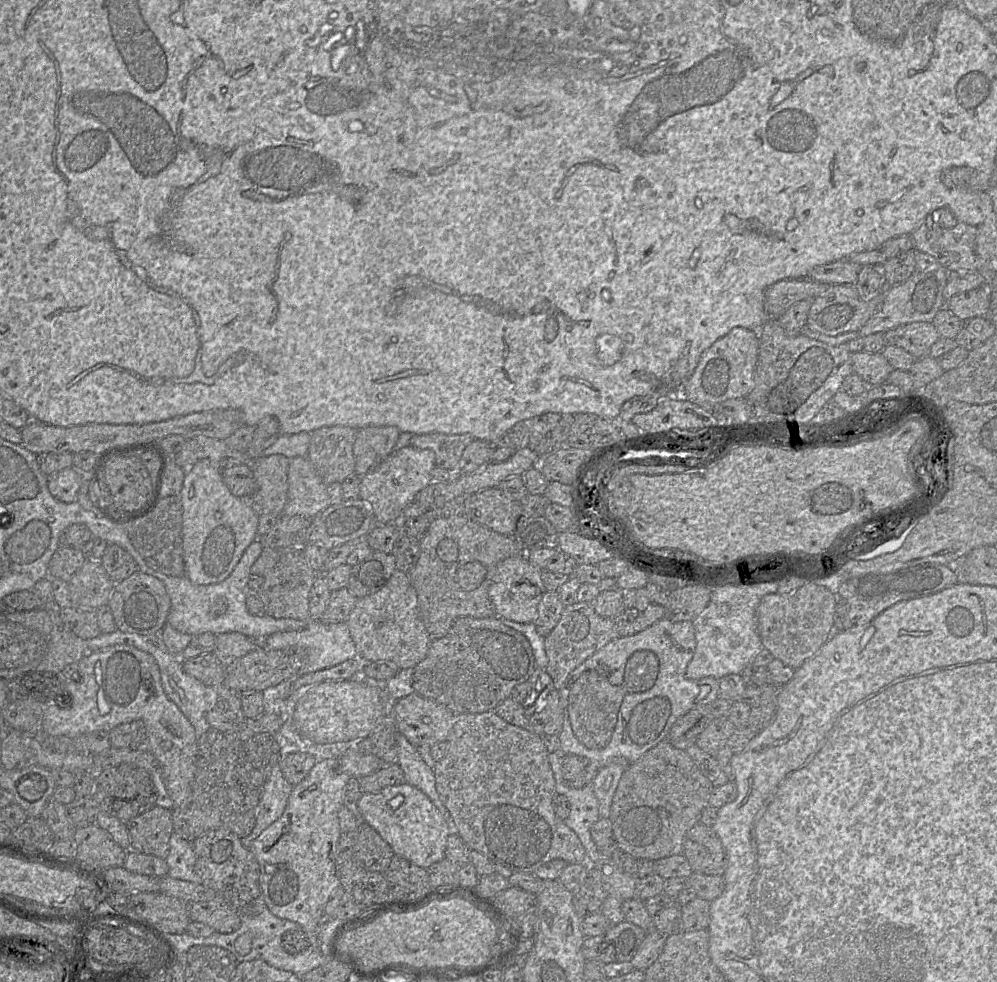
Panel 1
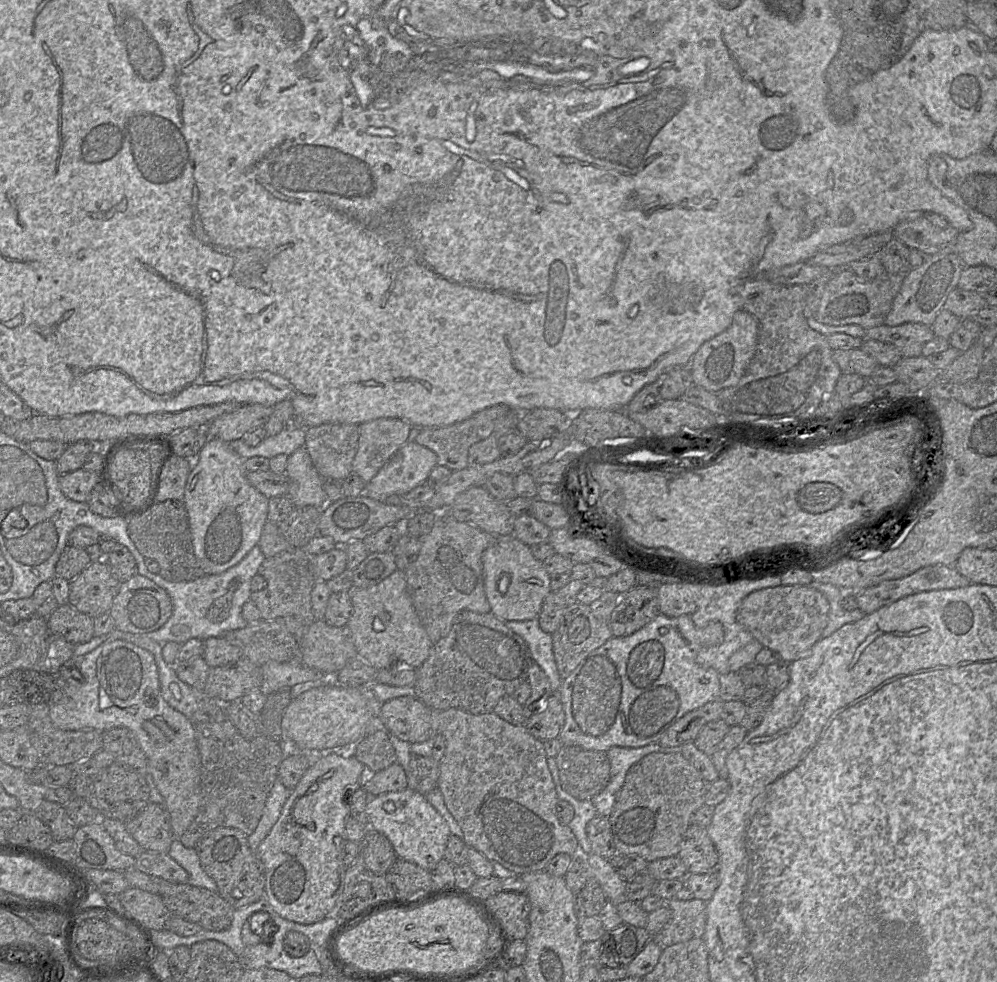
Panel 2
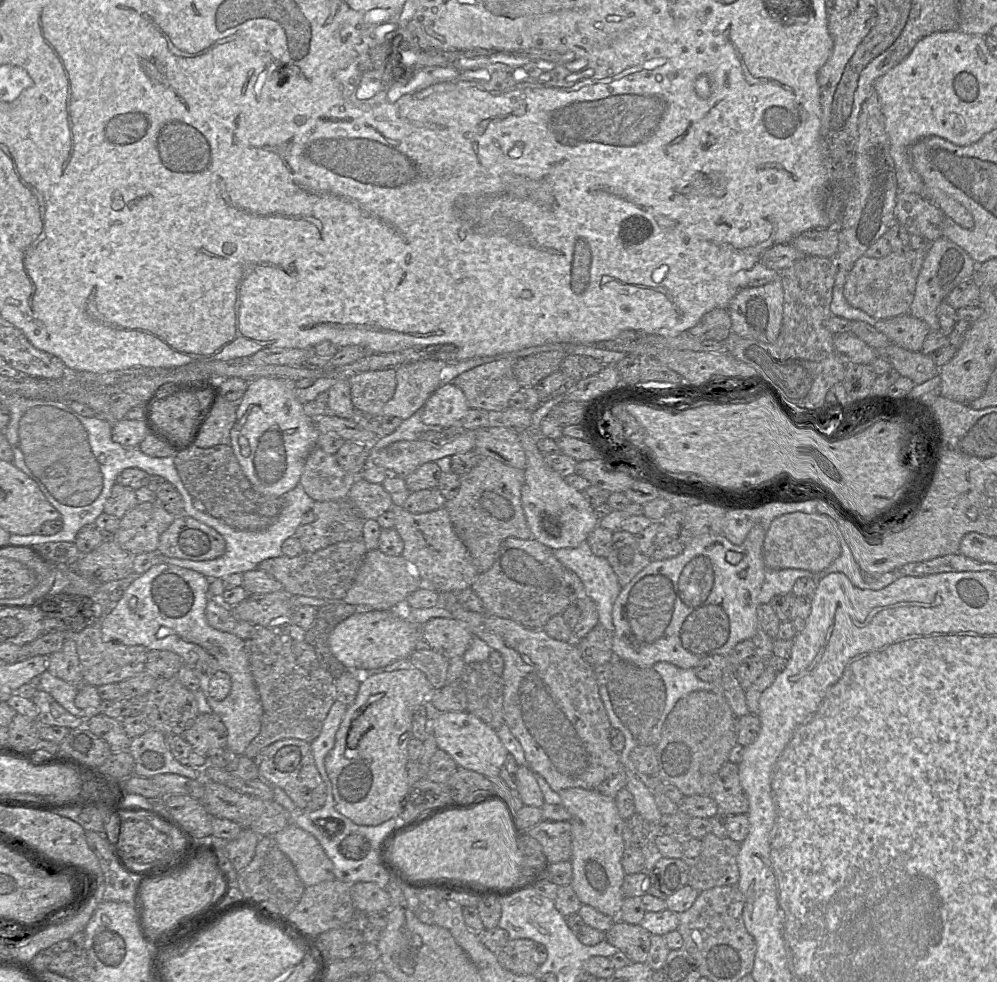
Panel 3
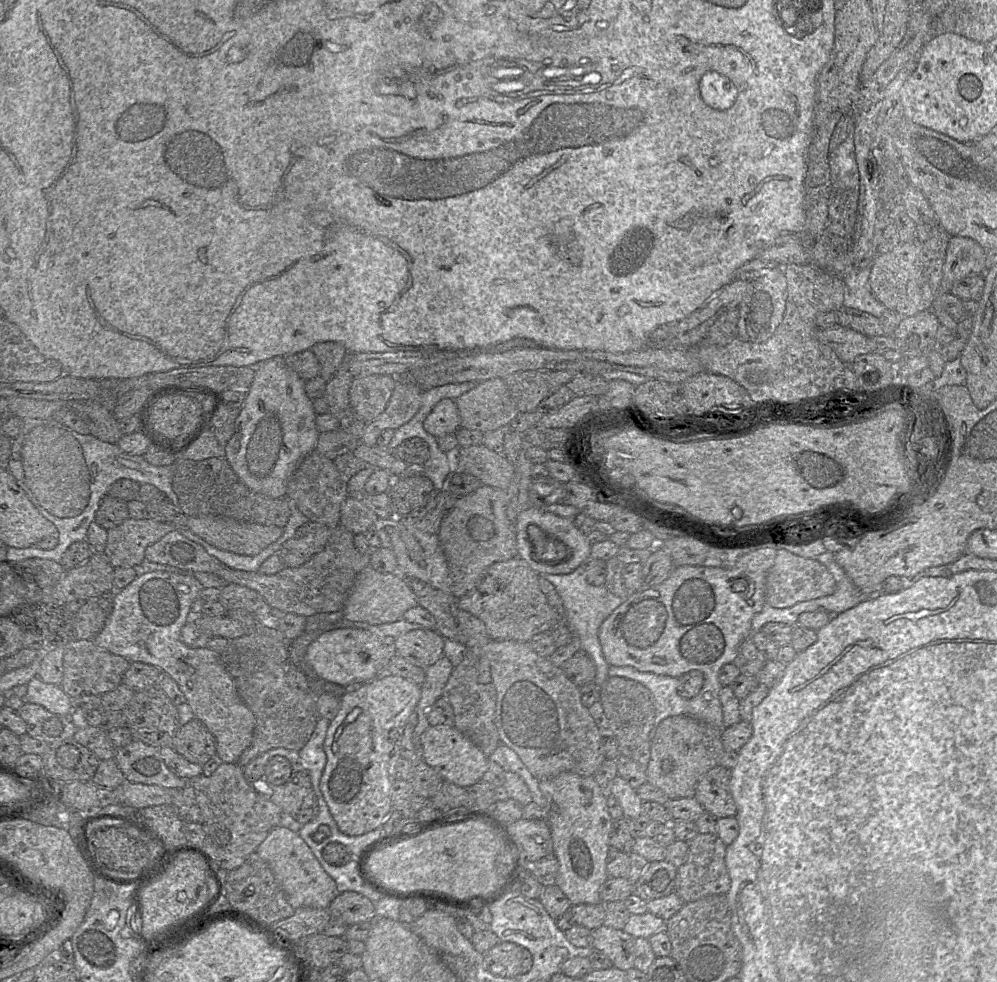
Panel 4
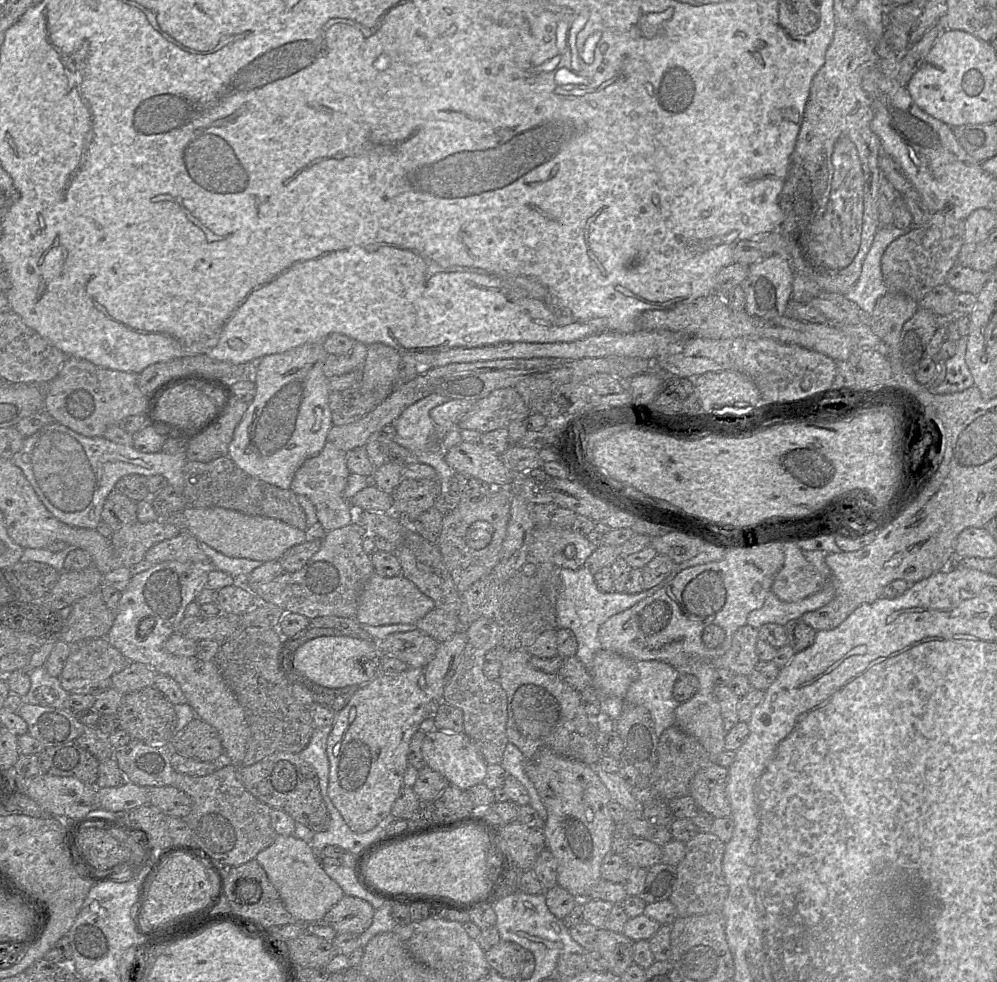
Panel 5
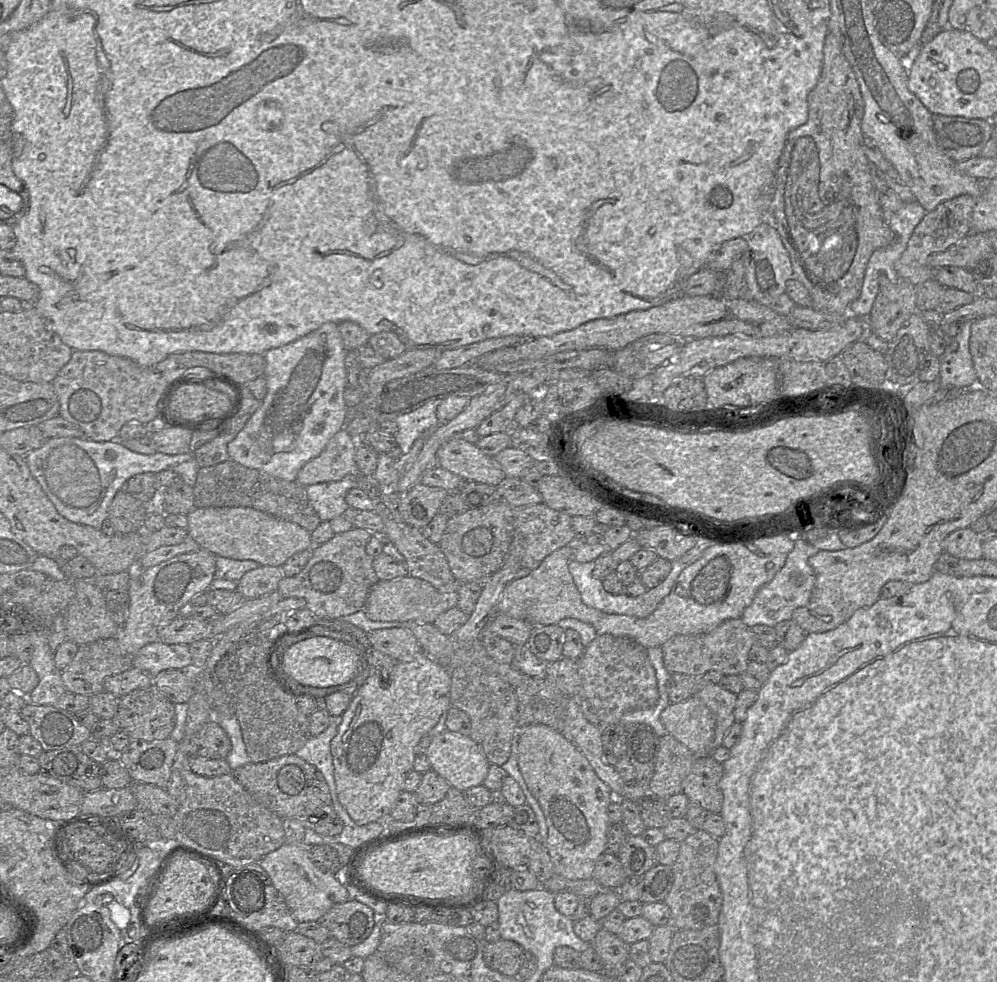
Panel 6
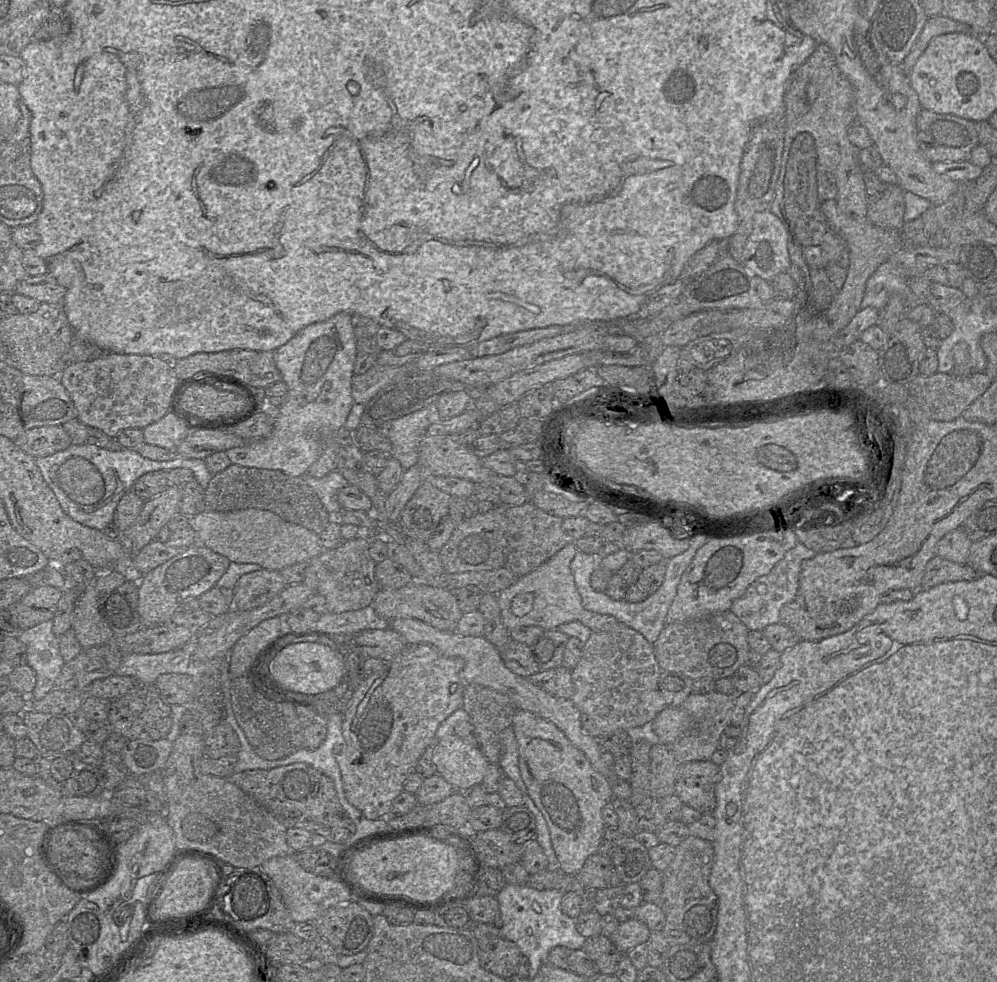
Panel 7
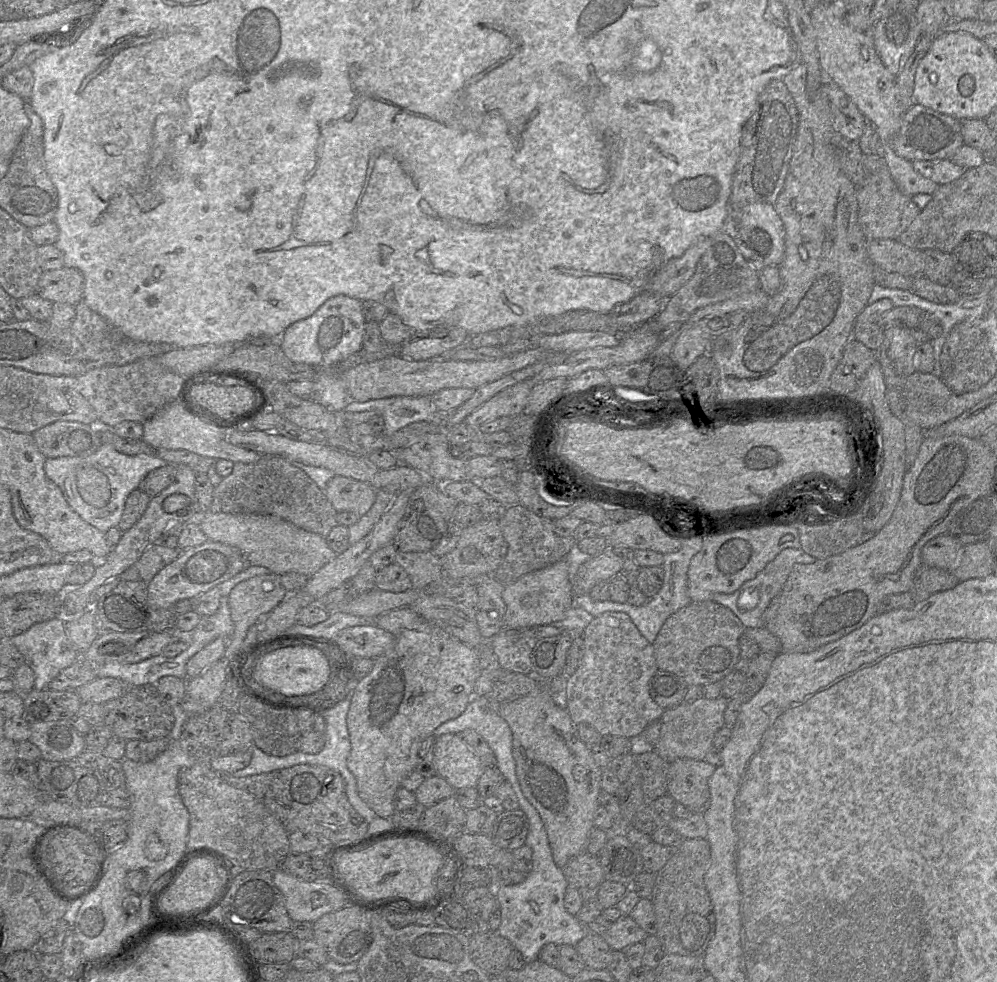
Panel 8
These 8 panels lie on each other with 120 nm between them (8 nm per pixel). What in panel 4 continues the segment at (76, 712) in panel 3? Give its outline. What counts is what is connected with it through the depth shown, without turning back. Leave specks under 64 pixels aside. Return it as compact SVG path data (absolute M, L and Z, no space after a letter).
M36 676L28 682L27 687L25 698L22 698L25 702L39 704L61 715L69 715L73 710L71 697L59 684L46 683Z

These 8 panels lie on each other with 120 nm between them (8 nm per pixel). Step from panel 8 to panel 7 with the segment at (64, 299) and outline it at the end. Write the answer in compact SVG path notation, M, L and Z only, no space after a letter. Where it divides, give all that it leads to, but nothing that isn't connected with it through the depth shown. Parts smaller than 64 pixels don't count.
M44 274L27 276L16 285L14 293L35 299L40 304L62 305L66 289L54 277Z

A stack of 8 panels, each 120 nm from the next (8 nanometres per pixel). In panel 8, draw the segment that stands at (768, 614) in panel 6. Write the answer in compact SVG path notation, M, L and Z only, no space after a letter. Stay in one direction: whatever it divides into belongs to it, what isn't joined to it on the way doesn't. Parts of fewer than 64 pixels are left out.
M786 548L769 562L754 579L745 582L733 593L712 595L712 601L729 608L740 619L745 628L763 627L763 613L771 600L781 592L793 566L798 563L811 564L816 560L801 548Z

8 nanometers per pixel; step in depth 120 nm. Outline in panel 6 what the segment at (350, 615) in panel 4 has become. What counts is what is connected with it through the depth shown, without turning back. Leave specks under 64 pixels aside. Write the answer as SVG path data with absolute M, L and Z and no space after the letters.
M409 575L394 580L379 580L370 590L363 610L372 621L434 623L436 618L454 606L454 595L436 590L429 582Z

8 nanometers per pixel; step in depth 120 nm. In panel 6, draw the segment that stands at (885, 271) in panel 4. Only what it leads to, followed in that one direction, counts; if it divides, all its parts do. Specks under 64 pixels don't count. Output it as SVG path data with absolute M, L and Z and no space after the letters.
M963 194L940 203L933 211L927 212L915 227L906 249L895 263L900 278L915 286L933 278L934 269L929 266L930 257L947 250L971 233L971 220L978 198Z

